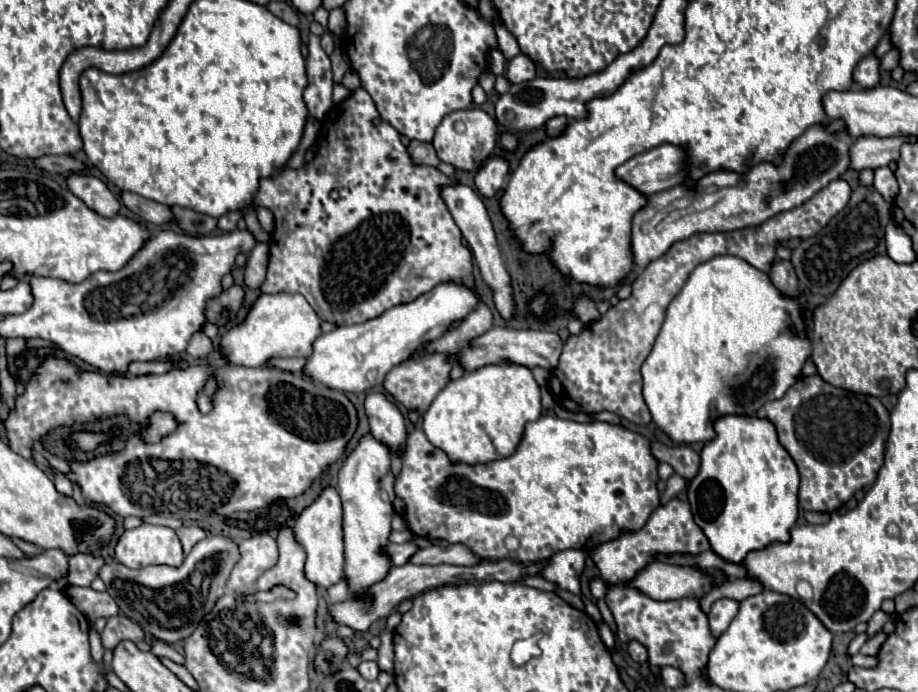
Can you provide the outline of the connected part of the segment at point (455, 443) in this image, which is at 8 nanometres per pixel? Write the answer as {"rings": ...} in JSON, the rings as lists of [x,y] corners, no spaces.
{"rings":[[[509,360],[481,366],[451,380],[423,414],[423,430],[429,442],[449,454],[453,462],[487,464],[515,452],[527,422],[541,416],[541,392],[527,366]]]}

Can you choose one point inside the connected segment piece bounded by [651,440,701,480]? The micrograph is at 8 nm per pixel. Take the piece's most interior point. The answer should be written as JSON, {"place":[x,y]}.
{"place":[685,462]}

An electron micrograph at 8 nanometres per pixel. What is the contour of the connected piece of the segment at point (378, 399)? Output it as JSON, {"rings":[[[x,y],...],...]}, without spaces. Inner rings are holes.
{"rings":[[[369,392],[365,398],[365,414],[369,418],[371,434],[387,444],[391,452],[397,452],[405,446],[407,430],[405,418],[395,402],[387,398],[383,392]]]}

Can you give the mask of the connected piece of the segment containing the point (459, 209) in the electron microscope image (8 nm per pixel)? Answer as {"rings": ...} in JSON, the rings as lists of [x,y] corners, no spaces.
{"rings":[[[449,184],[449,186],[441,186],[441,198],[447,206],[447,210],[451,212],[455,224],[459,226],[463,238],[467,240],[473,256],[475,256],[475,262],[479,266],[479,272],[485,280],[485,284],[493,290],[495,294],[495,306],[499,310],[499,314],[503,318],[511,318],[513,316],[513,298],[511,298],[511,286],[509,286],[509,274],[505,270],[505,264],[503,264],[503,258],[501,258],[501,252],[497,248],[497,240],[495,240],[495,232],[493,232],[493,226],[491,226],[491,220],[487,216],[487,210],[481,202],[481,198],[469,188],[469,186],[463,186],[463,184]]]}

